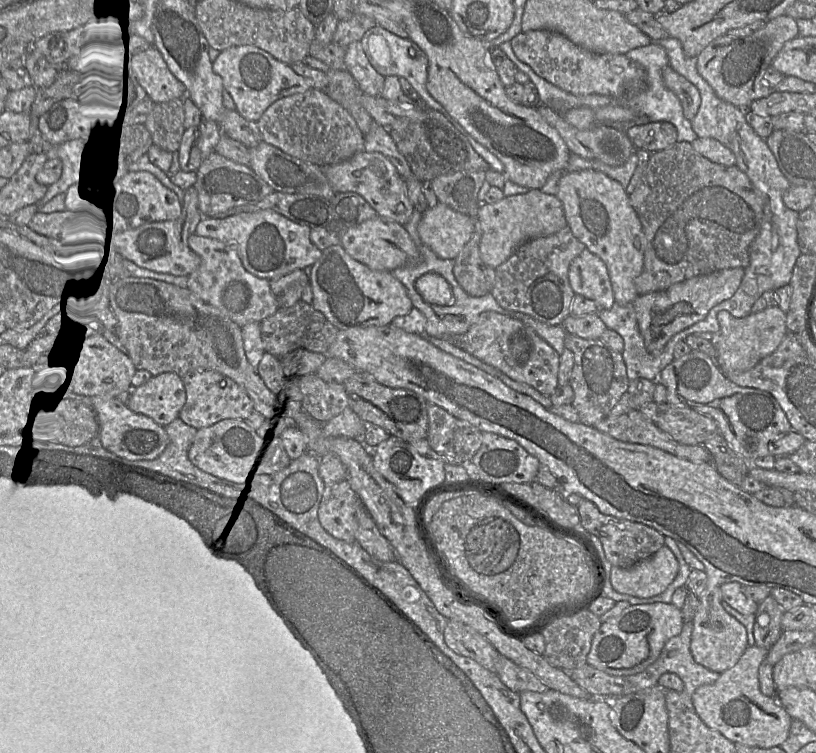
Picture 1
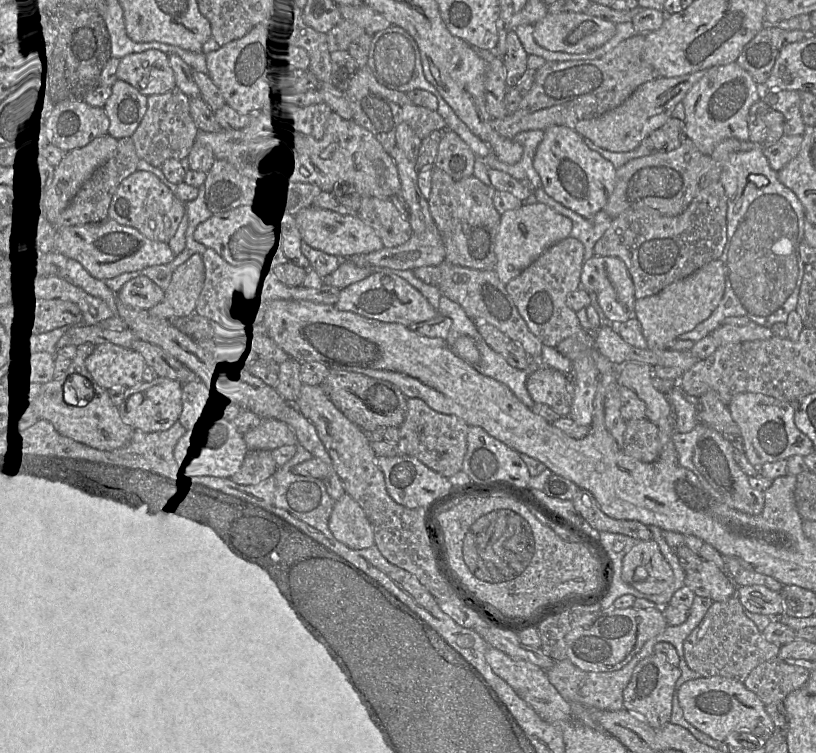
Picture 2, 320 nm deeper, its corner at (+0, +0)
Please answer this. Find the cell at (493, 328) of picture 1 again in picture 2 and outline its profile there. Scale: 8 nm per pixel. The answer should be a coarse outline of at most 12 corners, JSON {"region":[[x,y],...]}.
{"region":[[540,367],[526,381],[532,400],[569,416],[567,376]]}

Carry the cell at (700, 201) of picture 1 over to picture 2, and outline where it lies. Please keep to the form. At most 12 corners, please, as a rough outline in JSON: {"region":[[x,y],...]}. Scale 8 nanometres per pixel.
{"region":[[720,181],[680,215],[614,218],[594,255],[621,259],[635,299],[721,258]]}

